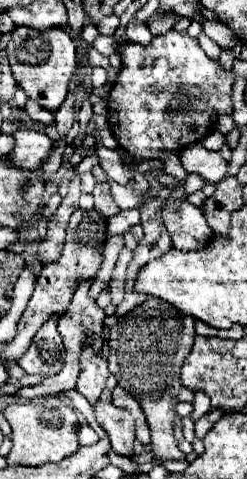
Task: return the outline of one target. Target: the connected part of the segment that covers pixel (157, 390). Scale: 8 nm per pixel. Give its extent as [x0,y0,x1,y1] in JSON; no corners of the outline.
[109,297,195,463]

